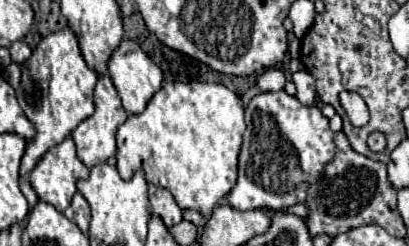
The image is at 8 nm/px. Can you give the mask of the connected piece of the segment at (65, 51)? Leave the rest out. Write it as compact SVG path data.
M69 28L45 36L33 50L31 58L21 64L21 86L17 88L17 100L25 116L37 130L33 142L27 146L25 156L21 160L21 178L19 178L21 192L29 200L31 208L39 202L33 188L27 186L31 170L43 158L43 154L55 148L55 144L61 144L87 116L91 116L95 82L97 74L91 68L87 68L81 50L77 46L77 38Z

